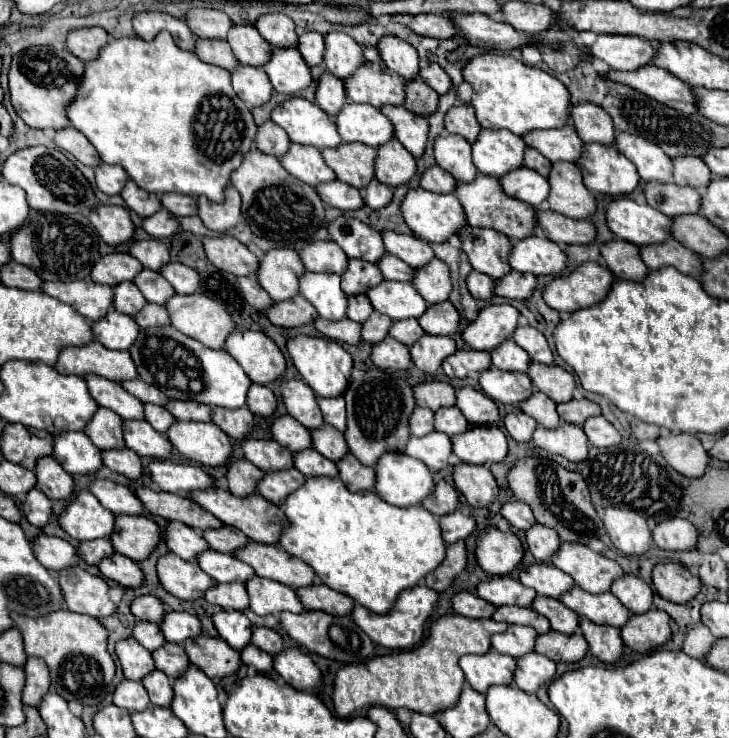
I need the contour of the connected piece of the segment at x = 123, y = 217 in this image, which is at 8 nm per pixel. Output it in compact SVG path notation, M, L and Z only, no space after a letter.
M98 205L96 209L90 211L88 219L108 245L128 243L134 235L134 225L130 221L130 213L124 207Z

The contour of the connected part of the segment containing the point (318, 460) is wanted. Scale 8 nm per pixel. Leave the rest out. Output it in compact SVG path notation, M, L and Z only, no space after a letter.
M306 449L306 451L298 451L294 453L294 467L304 473L306 477L336 477L338 469L334 461L328 461L326 457L322 457L318 451L314 449Z

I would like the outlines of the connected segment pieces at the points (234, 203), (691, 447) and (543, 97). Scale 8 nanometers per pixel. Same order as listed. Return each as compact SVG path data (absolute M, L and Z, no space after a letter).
M228 185L224 191L224 201L214 203L206 197L198 197L198 217L202 223L216 233L226 233L240 221L240 193Z
M678 433L656 439L666 463L684 477L700 477L710 461L708 451L696 435Z
M486 53L468 59L462 75L474 89L470 105L484 129L508 129L514 135L524 135L532 129L562 127L568 121L570 95L566 87L538 67L526 65L510 55Z

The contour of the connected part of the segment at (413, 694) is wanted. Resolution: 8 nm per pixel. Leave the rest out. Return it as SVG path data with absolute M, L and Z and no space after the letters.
M462 615L438 617L418 647L396 651L392 655L372 657L364 663L344 665L334 677L334 711L340 717L350 717L368 705L382 705L388 709L406 707L410 711L434 715L438 709L456 705L466 681L458 659L466 653L490 651L490 633L504 631L506 623L492 619L466 619Z

